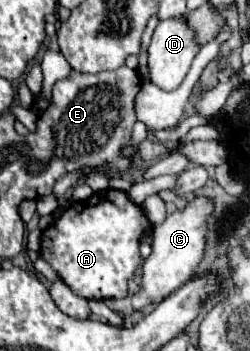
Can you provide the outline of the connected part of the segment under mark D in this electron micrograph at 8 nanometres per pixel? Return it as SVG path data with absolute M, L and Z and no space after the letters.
M178 17L178 19L164 19L158 23L154 35L152 35L152 43L148 47L148 67L150 67L150 81L154 85L158 85L160 89L164 91L172 91L176 89L190 65L192 65L192 59L196 57L196 53L200 51L200 43L196 43L196 33L194 29L186 23L186 17Z

